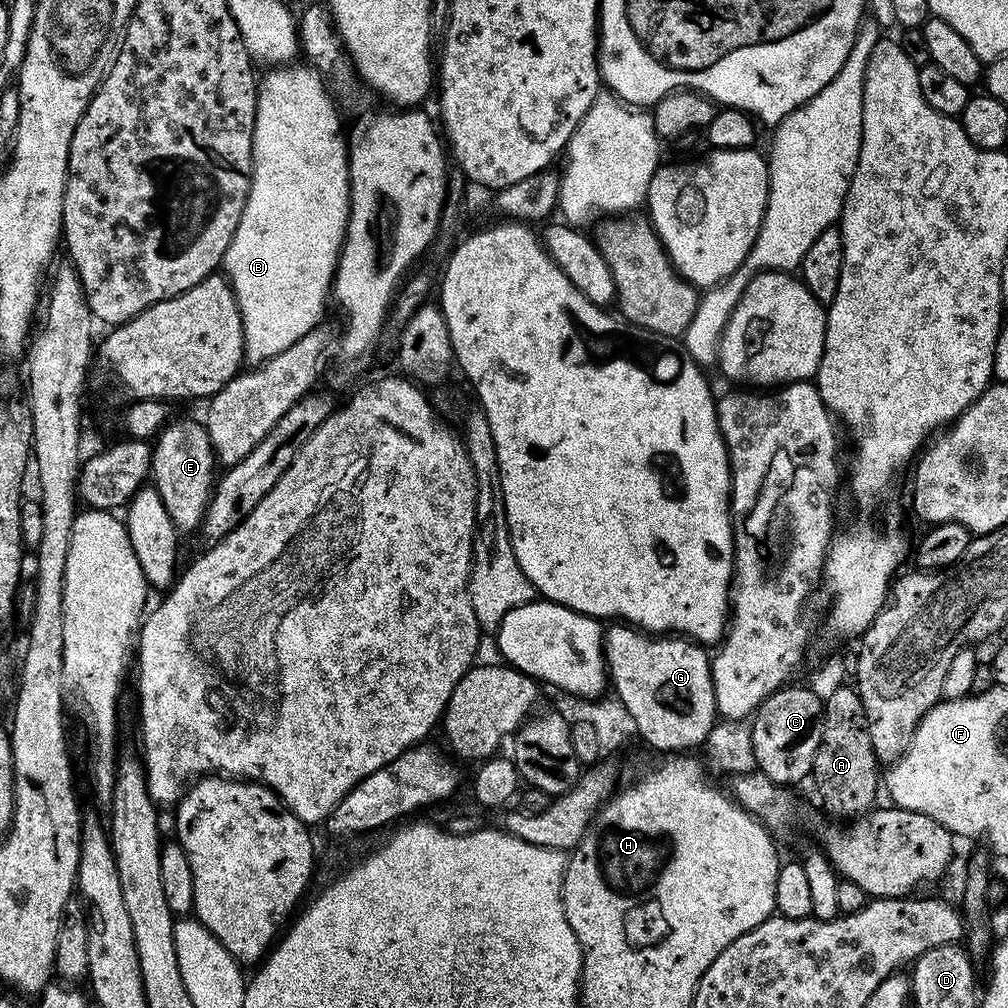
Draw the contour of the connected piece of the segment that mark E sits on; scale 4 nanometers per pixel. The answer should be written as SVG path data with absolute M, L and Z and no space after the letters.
M176 420L160 429L152 444L152 475L154 487L162 498L172 521L181 533L195 533L204 523L204 512L212 501L218 480L218 461L203 423L196 420Z

